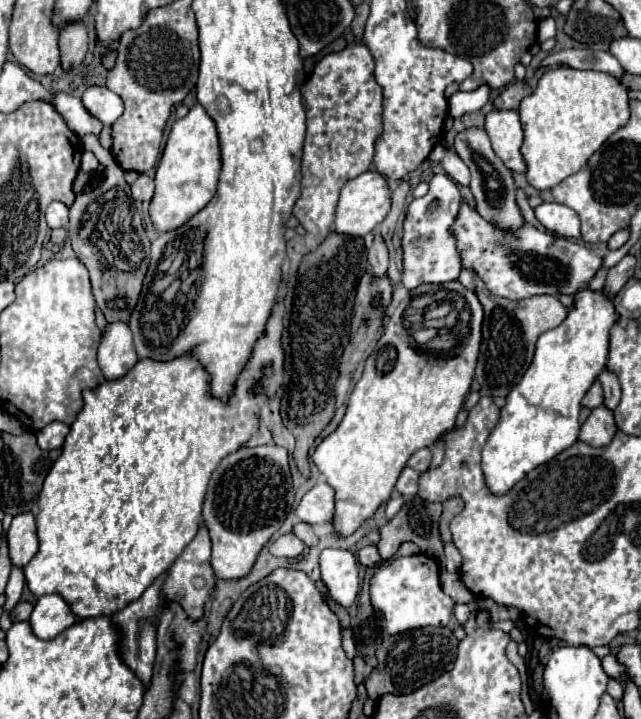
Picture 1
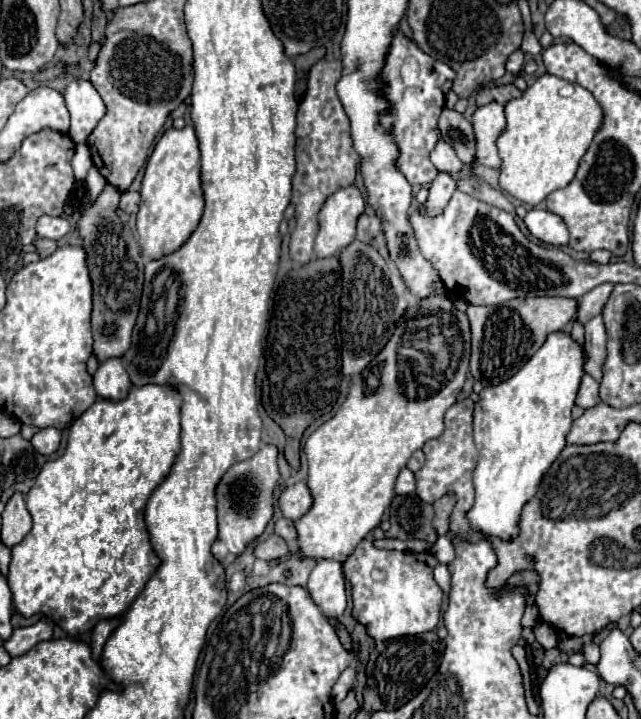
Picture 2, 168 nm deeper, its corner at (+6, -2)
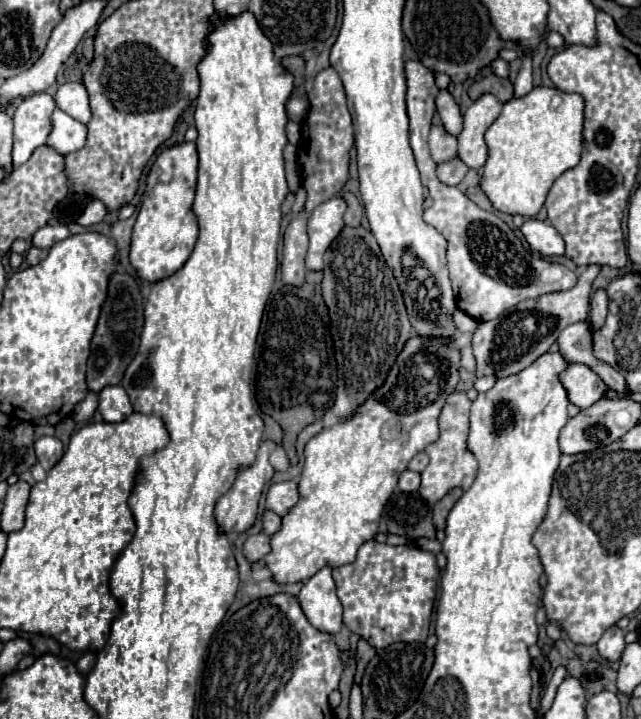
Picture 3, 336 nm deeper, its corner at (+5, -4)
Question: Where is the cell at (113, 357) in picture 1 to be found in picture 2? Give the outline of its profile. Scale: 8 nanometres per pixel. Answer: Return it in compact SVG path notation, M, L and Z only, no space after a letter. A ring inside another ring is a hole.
M110 358L98 366L98 372L94 374L94 388L98 398L104 400L124 400L130 392L130 378L122 366L120 358Z

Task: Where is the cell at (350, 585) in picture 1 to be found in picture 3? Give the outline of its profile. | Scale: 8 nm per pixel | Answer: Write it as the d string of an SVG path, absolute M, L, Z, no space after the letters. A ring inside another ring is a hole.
M321 568L315 576L311 576L301 592L299 604L305 612L307 620L321 632L337 634L343 624L343 604L337 598L337 588L333 580L333 570Z

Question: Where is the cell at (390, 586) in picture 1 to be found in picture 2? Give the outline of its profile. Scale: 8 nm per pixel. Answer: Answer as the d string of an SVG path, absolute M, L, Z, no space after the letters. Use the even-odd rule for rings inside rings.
M364 538L356 546L354 554L342 564L342 574L352 588L352 618L364 624L366 632L374 640L390 640L398 636L414 636L434 630L440 620L440 602L442 602L442 590L432 576L434 566L436 566L436 558L430 552L416 554L416 552L384 550L384 548L376 548L370 538Z

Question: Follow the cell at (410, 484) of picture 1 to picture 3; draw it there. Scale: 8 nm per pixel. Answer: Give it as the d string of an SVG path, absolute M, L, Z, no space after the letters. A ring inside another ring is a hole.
M405 470L405 472L399 476L399 488L401 488L403 492L417 492L417 490L419 490L419 484L421 484L421 474L419 474L419 472Z

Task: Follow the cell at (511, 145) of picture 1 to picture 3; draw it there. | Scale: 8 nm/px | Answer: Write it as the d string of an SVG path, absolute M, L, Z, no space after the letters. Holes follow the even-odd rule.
M485 94L479 100L475 100L463 120L463 132L459 134L459 158L473 170L481 170L487 162L487 144L485 144L485 132L487 128L499 118L503 104L493 96L493 94Z

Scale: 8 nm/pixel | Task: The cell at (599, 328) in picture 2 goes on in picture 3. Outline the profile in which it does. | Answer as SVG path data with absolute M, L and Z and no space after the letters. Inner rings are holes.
M597 290L591 298L591 318L589 318L593 330L599 330L605 324L605 318L607 318L607 294L605 290Z

